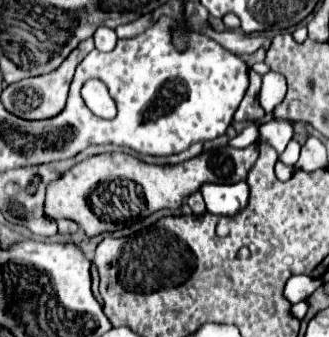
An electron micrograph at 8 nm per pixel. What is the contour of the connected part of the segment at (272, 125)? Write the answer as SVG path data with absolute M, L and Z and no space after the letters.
M273 118L260 126L259 133L258 142L268 142L278 154L282 154L292 140L292 124L287 119Z

